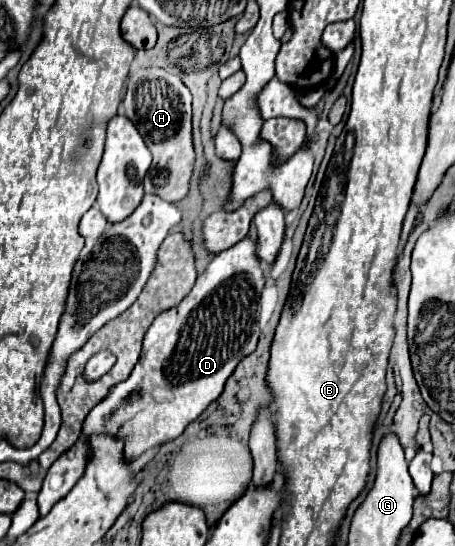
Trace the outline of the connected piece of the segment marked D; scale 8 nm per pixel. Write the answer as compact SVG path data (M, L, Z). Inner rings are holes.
M245 237L227 251L217 253L183 303L155 317L131 375L111 387L107 397L91 409L81 437L49 467L37 499L39 517L45 517L81 479L91 459L89 441L93 435L113 435L123 441L123 459L131 463L147 449L179 437L221 395L227 377L245 355L255 351L261 335L259 295L263 289L263 271L255 257L255 247L255 241ZM155 389L163 389L163 401L157 401Z

